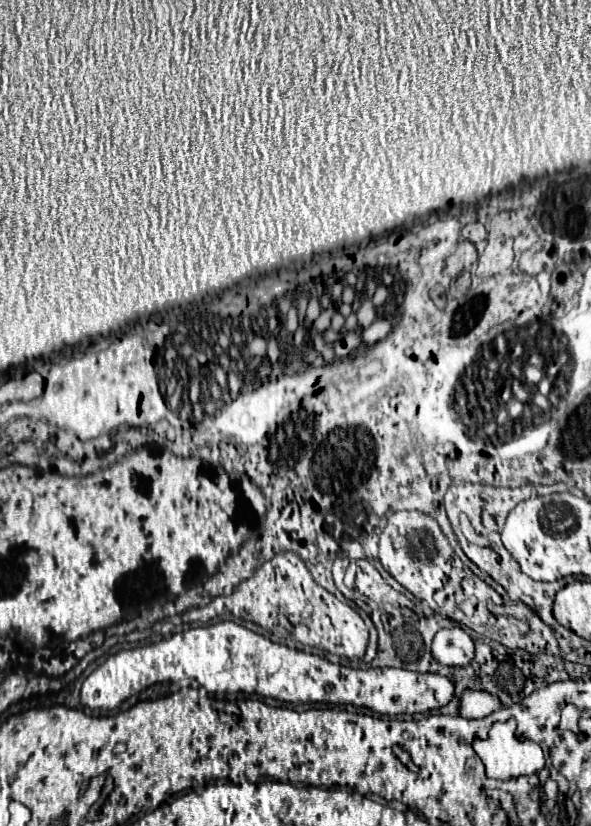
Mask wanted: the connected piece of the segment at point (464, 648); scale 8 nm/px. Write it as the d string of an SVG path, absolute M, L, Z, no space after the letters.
M460 627L440 629L432 643L432 655L448 667L466 667L474 659L474 643Z

